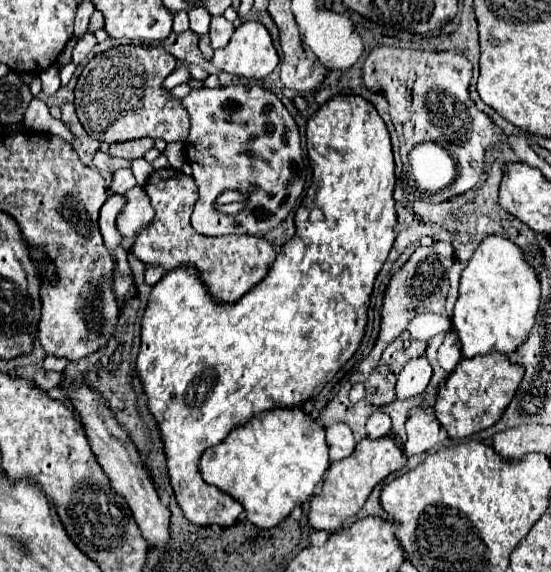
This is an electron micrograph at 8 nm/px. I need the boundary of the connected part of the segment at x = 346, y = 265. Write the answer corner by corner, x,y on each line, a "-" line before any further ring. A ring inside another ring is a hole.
336,95
334,99
330,99
328,103
324,103
320,107
320,111
316,111
316,115
312,115
306,123
306,149
308,149
308,161
312,165
314,177
312,177
312,185
306,191
296,215
294,215
294,225
296,225
296,233
294,237
280,249
276,261
272,263
270,273
266,275
264,281
260,281
256,287
252,287
252,291
248,291
238,303
234,305
214,305
214,301
210,299
210,295
206,295
202,283
198,283
198,271
190,271
190,267
178,267
178,271
170,271
170,275
164,275
150,293
148,299
148,307
144,311
142,317
142,331
140,331
140,353
136,359
136,373
142,381
142,389
146,395
146,405
148,411
152,413
152,417
156,419
156,427
160,431
160,439
162,439
162,449
166,455
166,467
168,467
168,475
170,475
170,485
174,489
176,501
184,513
184,517
196,525
220,525
220,527
230,527
238,521
238,517
242,515
242,509
238,507
238,503
234,503
234,499
230,499
228,495
222,495
222,491
218,491
216,487
210,487
208,483
202,483
200,475
198,475
198,459
204,453
204,449
218,445
234,427
244,425
254,413
258,411
268,411
274,407
298,407
304,401
308,401
310,397
314,397
316,393
320,393
320,389
338,373
338,369
354,355
354,351
358,349
362,335
364,335
364,327
366,327
366,311
370,305
370,295
372,295
372,287
374,287
374,279
378,275
378,271
382,269
394,239
396,239
396,209
394,209
394,157
392,157
392,145
390,145
390,135
386,131
384,121
380,119
380,115
376,113
376,109
362,101
360,97
350,97
346,99
344,95
-
314,209
322,209
323,216
320,220
311,221
310,214

